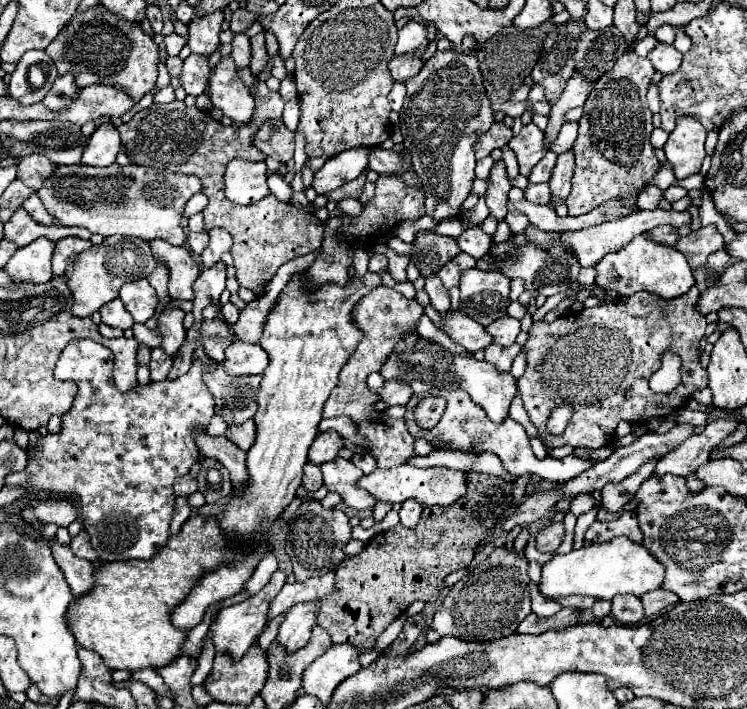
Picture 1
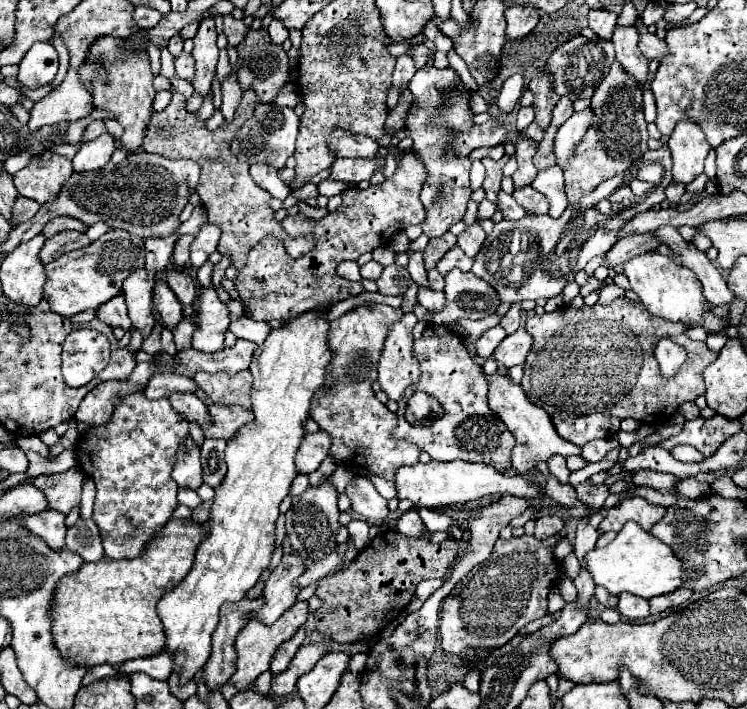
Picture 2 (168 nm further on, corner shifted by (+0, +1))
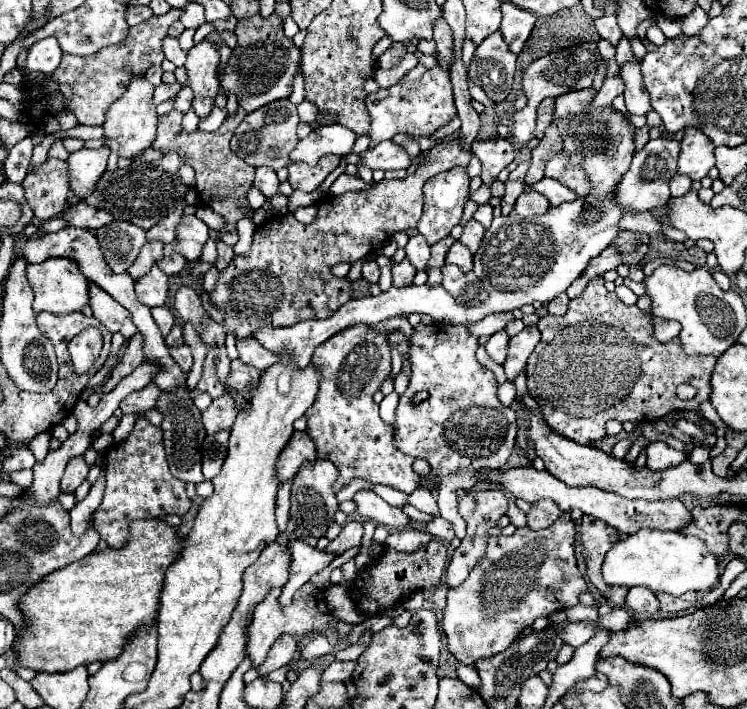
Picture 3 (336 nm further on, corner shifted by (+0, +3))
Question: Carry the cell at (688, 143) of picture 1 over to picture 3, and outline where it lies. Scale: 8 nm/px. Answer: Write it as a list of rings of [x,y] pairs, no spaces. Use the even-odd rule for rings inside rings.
[[[685,127],[677,173],[685,173],[693,181],[703,179],[709,173],[709,169],[715,165],[713,149],[715,145],[703,135],[701,129]]]

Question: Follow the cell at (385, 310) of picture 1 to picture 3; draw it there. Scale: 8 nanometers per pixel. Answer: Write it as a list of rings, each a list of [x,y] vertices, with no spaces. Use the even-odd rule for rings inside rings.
[[[351,325],[319,345],[311,363],[319,367],[321,381],[317,399],[305,413],[309,423],[307,433],[317,445],[317,457],[329,459],[339,469],[335,491],[345,487],[353,477],[361,477],[413,493],[419,479],[413,471],[415,459],[393,447],[393,427],[379,417],[379,405],[373,401],[373,393],[391,371],[387,331]]]

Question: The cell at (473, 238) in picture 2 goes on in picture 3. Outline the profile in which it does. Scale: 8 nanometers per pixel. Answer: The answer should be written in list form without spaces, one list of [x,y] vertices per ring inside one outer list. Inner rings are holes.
[[[471,219],[465,227],[463,227],[463,235],[461,235],[461,243],[465,247],[469,247],[471,253],[475,253],[479,249],[479,243],[483,239],[483,233],[485,233],[485,227],[481,223],[477,223],[475,219]]]

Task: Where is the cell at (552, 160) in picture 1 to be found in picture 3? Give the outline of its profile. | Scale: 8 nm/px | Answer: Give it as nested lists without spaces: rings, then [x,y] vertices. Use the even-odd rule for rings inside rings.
[[[543,177],[531,189],[533,191],[539,191],[541,195],[545,195],[549,199],[549,205],[551,207],[557,207],[563,201],[573,201],[575,199],[575,193],[571,189],[567,189],[565,185],[561,185],[559,181],[555,181],[551,177]]]

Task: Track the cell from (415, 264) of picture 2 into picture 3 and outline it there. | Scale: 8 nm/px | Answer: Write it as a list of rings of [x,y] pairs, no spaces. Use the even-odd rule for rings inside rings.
[[[415,235],[409,239],[407,247],[407,259],[411,261],[411,265],[417,269],[417,271],[425,271],[427,269],[427,261],[429,261],[429,245],[425,241],[423,235]]]

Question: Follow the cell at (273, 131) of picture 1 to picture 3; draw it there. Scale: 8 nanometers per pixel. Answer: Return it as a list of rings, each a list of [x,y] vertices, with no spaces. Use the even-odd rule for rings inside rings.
[[[279,99],[273,101],[271,105],[263,105],[263,109],[257,109],[255,113],[249,113],[241,125],[235,129],[235,135],[231,139],[231,149],[251,167],[261,167],[267,165],[275,171],[281,167],[287,167],[289,153],[295,149],[299,143],[297,139],[297,125],[299,125],[299,115],[297,107],[289,99]]]

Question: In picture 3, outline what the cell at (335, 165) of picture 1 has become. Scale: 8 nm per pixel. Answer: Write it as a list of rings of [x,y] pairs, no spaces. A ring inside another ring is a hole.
[[[383,141],[381,145],[369,147],[367,151],[363,151],[361,161],[357,163],[357,167],[369,167],[369,169],[381,169],[381,171],[389,171],[389,169],[407,169],[409,163],[419,163],[421,157],[409,159],[409,155],[405,153],[405,149],[393,141]]]

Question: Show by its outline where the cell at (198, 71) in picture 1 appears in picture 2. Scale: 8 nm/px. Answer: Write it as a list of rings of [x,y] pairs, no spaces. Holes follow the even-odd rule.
[[[181,51],[177,57],[175,57],[175,73],[183,79],[193,79],[195,75],[195,61],[189,53]]]

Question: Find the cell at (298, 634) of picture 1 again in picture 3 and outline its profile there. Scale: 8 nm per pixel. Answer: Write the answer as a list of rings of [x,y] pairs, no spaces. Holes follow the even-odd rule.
[[[287,633],[283,637],[279,637],[279,641],[275,641],[275,645],[271,647],[265,663],[257,669],[259,675],[267,675],[267,673],[271,673],[271,671],[275,671],[279,667],[289,665],[291,659],[295,657],[295,649],[297,649],[295,637],[291,637]]]

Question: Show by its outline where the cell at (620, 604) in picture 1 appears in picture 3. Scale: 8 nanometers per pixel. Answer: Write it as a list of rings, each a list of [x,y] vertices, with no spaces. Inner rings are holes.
[[[631,587],[625,599],[625,607],[635,615],[653,615],[659,609],[659,601],[651,589]]]

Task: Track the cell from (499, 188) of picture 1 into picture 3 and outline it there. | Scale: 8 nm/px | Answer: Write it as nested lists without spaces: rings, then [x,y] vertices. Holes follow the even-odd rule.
[[[507,139],[473,141],[471,151],[483,163],[481,179],[483,179],[483,185],[487,187],[491,187],[491,183],[497,179],[501,169],[505,169],[513,161],[513,145]]]

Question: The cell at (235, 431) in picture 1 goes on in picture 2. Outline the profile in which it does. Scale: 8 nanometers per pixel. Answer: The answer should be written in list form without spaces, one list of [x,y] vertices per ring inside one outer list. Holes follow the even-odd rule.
[[[219,403],[209,405],[209,415],[211,423],[203,425],[205,437],[223,437],[223,439],[231,439],[231,435],[235,435],[235,431],[239,431],[239,427],[243,427],[245,423],[251,423],[253,417],[249,409],[227,407]]]

